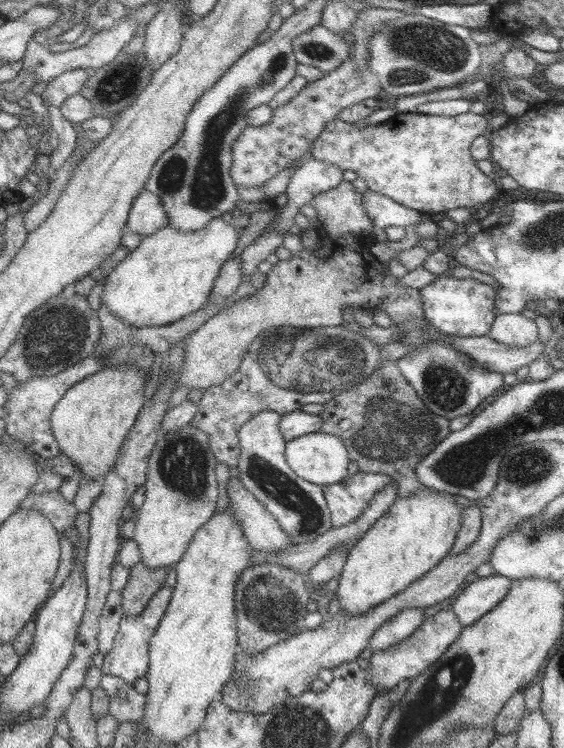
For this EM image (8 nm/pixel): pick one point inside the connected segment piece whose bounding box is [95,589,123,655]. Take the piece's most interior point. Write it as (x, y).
(107, 623)

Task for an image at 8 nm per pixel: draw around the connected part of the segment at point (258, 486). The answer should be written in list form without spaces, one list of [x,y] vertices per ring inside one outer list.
[[[264,411],[255,414],[239,427],[237,432],[240,456],[234,466],[237,469],[237,480],[253,498],[277,522],[291,544],[304,543],[315,539],[331,528],[329,510],[323,498],[322,486],[305,482],[287,466],[284,459],[284,445],[278,423],[280,415]]]

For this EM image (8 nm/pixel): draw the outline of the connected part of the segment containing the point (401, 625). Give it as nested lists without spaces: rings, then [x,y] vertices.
[[[407,608],[401,610],[377,627],[367,643],[371,653],[386,650],[389,646],[405,640],[423,622],[424,608]]]

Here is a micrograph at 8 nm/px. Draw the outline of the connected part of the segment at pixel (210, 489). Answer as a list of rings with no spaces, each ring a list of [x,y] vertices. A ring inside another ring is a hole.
[[[189,423],[158,436],[147,460],[142,484],[144,499],[133,513],[132,541],[139,549],[139,561],[148,569],[173,567],[183,555],[193,533],[214,514],[217,500],[215,464],[207,434]]]

